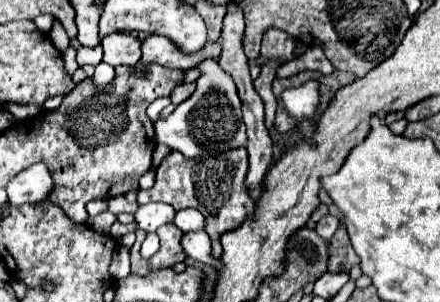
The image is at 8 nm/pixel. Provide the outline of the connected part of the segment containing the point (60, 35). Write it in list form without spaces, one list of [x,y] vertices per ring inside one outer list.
[[[55,19],[54,25],[48,35],[55,47],[61,52],[64,52],[70,45],[70,39],[57,19]]]

